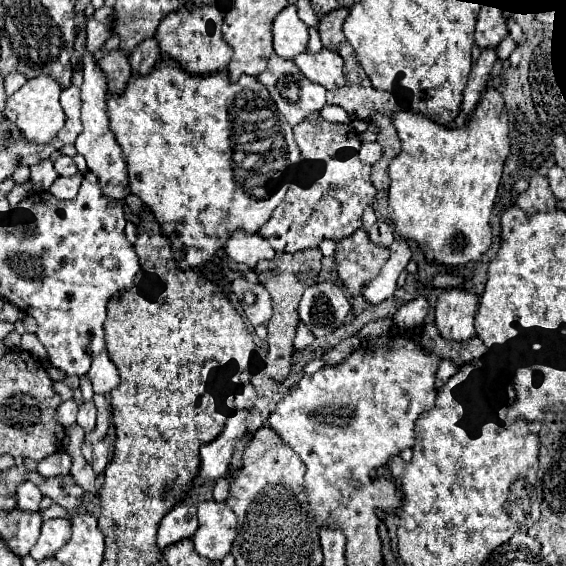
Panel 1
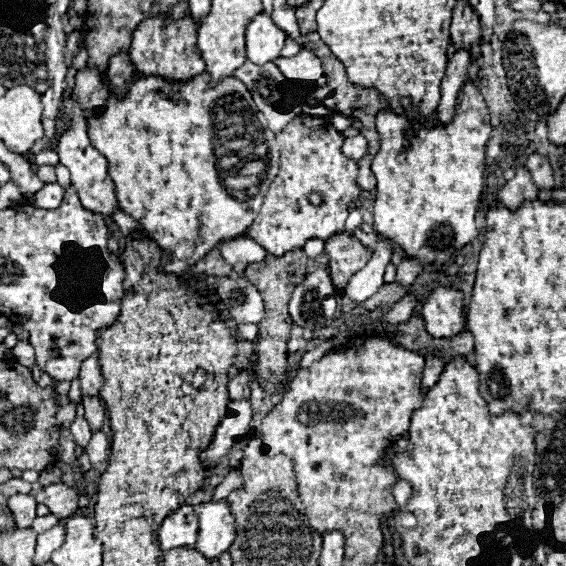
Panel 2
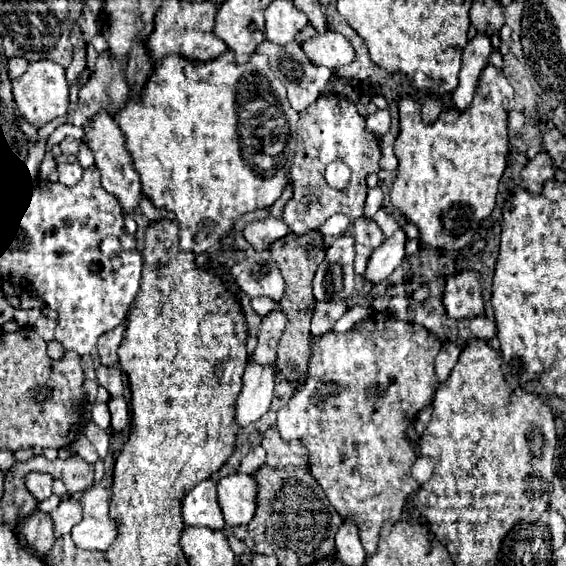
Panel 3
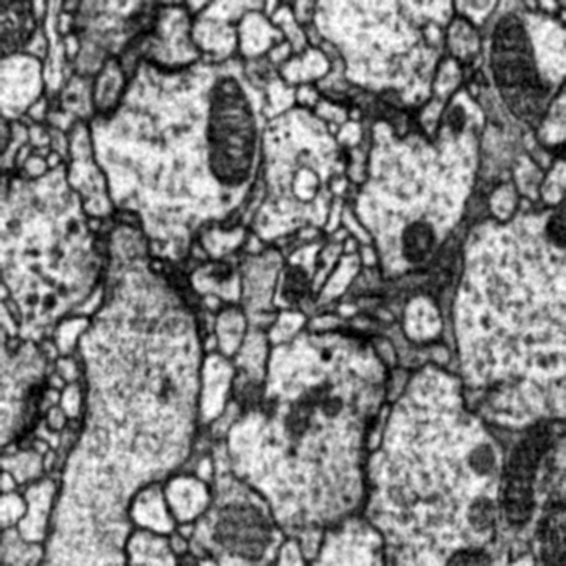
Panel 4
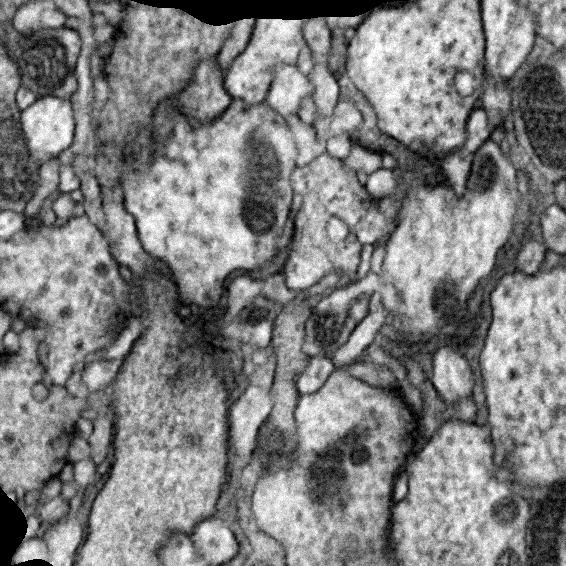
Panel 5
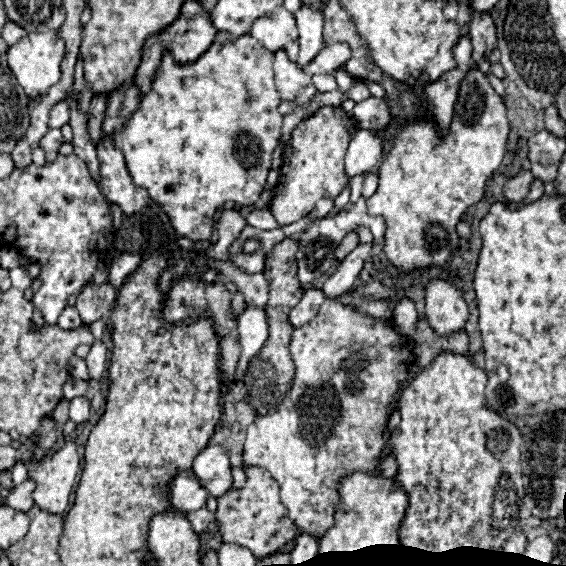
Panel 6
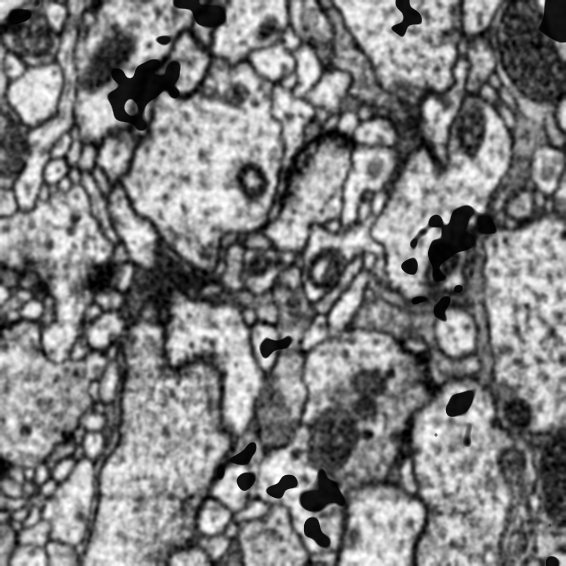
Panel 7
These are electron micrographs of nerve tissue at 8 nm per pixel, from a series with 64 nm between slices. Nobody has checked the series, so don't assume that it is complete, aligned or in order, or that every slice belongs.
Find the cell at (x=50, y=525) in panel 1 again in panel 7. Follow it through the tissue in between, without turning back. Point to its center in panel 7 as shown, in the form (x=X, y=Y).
(x=38, y=536)

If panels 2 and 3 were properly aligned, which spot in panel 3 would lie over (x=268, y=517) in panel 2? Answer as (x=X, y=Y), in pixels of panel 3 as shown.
(x=287, y=495)

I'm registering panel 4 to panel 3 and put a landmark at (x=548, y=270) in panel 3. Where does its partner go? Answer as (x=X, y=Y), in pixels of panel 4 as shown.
(x=507, y=294)

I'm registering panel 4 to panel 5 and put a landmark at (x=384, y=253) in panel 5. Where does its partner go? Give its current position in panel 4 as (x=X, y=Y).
(x=355, y=204)

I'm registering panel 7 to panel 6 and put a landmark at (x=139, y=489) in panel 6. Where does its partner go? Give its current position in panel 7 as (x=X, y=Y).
(x=154, y=520)

